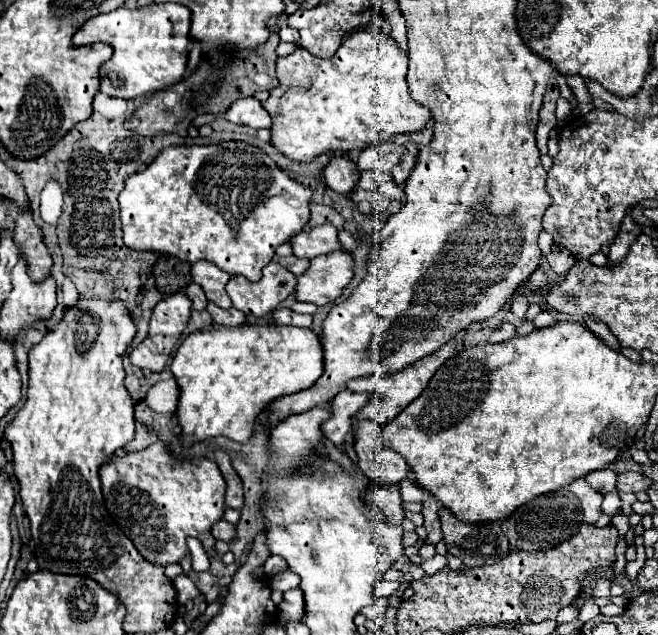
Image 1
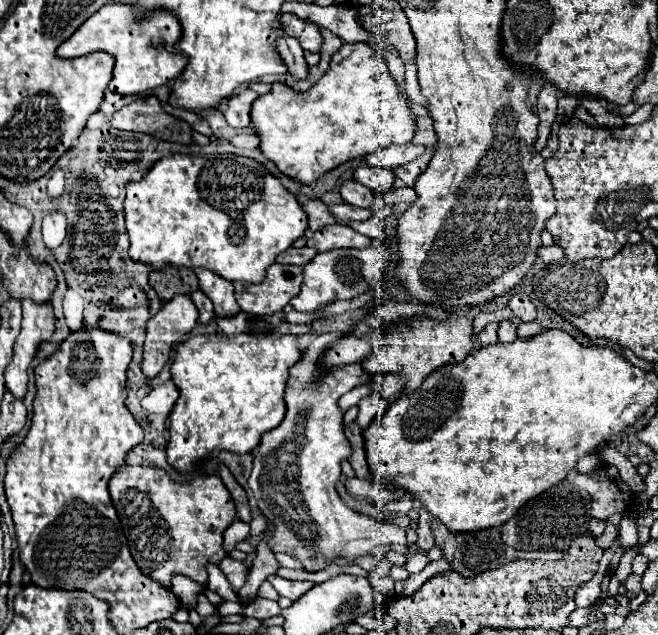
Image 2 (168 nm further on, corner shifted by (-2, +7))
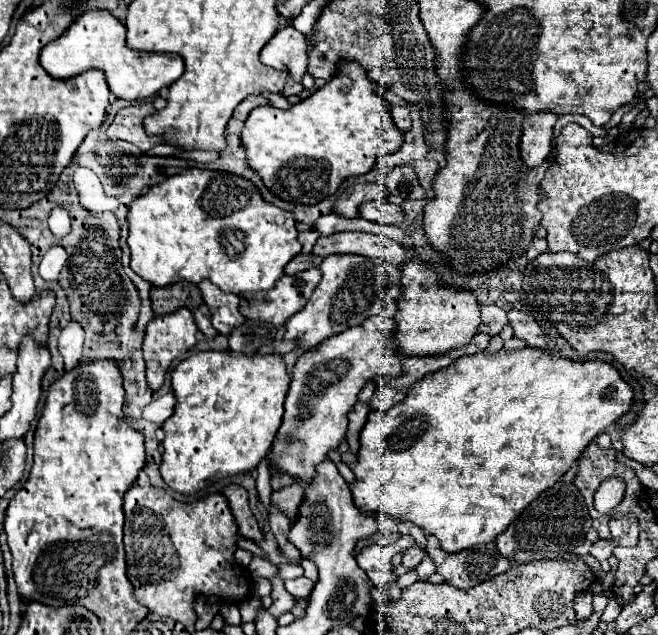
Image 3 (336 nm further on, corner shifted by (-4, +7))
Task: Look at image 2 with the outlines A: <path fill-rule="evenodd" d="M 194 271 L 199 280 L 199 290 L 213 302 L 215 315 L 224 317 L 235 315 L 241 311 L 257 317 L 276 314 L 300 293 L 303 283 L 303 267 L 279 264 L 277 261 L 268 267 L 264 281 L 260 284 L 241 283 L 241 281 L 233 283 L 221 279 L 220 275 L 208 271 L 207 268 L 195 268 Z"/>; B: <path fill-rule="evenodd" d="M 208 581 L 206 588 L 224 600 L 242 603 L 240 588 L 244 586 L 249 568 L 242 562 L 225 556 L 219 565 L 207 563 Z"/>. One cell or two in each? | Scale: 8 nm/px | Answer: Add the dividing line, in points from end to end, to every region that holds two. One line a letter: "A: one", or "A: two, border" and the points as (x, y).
A: two, border (233, 283), (233, 294), (241, 310)
B: two, border (219, 565), (219, 569), (231, 588), (238, 593)

